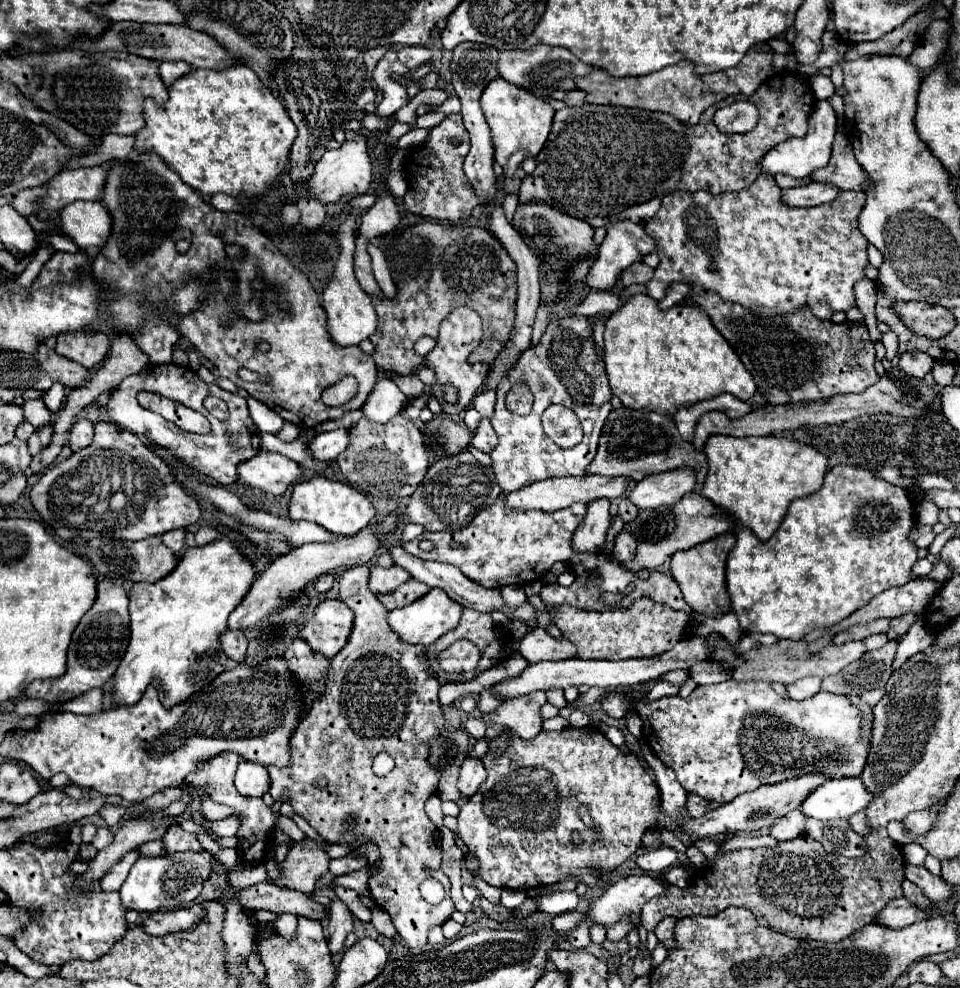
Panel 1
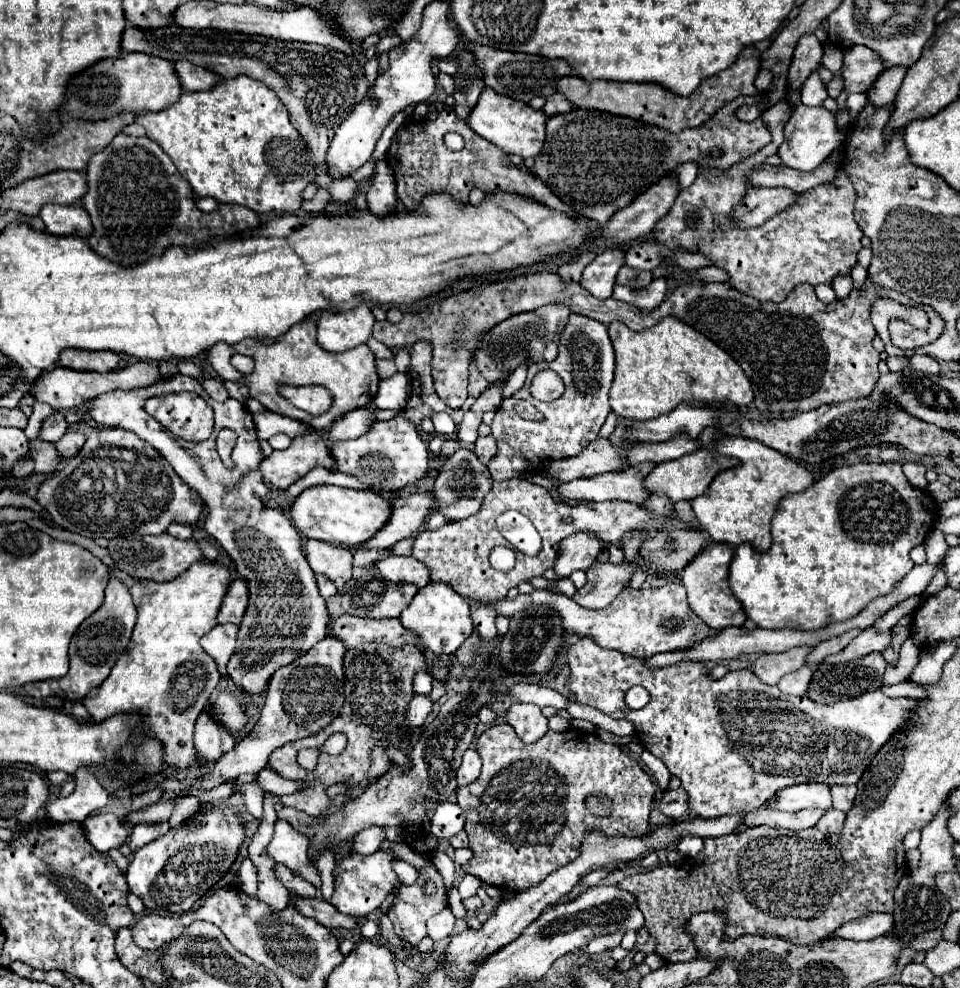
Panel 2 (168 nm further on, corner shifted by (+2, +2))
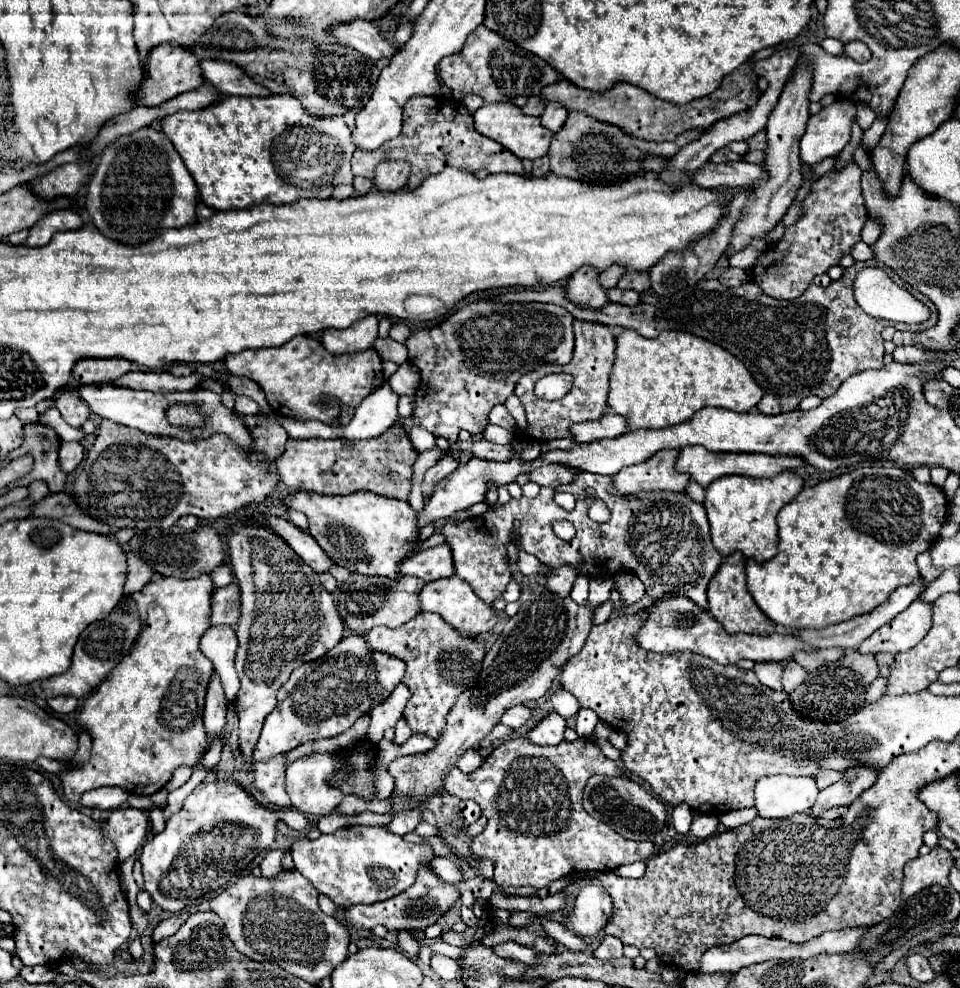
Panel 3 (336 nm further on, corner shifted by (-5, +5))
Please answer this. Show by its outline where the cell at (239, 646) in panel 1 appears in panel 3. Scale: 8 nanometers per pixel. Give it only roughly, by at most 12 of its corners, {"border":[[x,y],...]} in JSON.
{"border":[[210,626],[200,650],[212,660],[232,702],[240,688],[232,626]]}

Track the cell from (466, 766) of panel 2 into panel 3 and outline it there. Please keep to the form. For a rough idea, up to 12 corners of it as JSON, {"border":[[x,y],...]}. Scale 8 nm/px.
{"border":[[468,750],[458,760],[458,768],[466,774],[484,764],[478,750]]}

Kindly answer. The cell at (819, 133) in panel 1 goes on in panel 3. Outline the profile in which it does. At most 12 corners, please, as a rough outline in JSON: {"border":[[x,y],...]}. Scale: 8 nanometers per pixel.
{"border":[[834,100],[800,138],[802,164],[836,156],[850,142],[856,104]]}

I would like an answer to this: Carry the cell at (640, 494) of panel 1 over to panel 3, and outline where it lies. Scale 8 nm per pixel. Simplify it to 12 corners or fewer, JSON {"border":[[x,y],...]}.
{"border":[[680,450],[676,470],[702,488],[742,474],[770,478],[804,466],[796,456]]}

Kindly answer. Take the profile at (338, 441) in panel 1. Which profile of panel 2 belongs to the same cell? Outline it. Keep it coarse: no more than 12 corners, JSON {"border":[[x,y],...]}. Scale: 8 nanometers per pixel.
{"border":[[375,403],[349,411],[329,429],[329,439],[357,439],[369,431]]}

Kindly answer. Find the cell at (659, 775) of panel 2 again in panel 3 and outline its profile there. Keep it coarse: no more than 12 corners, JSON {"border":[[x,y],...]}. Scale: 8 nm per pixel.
{"border":[[686,803],[673,808],[671,823],[679,834],[689,832],[693,816]]}

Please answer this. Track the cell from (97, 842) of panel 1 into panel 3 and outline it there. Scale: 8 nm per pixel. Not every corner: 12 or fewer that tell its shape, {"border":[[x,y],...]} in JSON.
{"border":[[116,808],[100,834],[130,858],[148,832],[148,814]]}

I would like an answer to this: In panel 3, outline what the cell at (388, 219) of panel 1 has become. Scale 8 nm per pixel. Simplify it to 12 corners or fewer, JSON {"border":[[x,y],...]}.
{"border":[[404,160],[380,162],[374,190],[402,192],[410,176]]}

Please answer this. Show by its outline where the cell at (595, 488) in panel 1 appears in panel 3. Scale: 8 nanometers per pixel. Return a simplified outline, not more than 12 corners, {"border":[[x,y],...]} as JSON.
{"border":[[660,450],[646,462],[622,468],[612,488],[682,492],[688,476],[674,470],[678,450]]}

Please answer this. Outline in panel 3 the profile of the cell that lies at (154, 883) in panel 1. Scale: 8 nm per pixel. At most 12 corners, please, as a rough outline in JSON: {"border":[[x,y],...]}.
{"border":[[234,782],[198,784],[142,846],[144,890],[182,912],[276,836]]}

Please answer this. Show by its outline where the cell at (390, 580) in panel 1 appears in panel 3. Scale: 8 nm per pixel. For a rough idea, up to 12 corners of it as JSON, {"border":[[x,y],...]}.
{"border":[[446,544],[406,556],[404,576],[424,582],[454,574]]}

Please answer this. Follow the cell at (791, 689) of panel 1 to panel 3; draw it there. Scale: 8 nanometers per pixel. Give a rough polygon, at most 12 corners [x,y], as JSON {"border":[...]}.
{"border":[[788,662],[782,688],[794,692],[808,678],[806,668]]}

